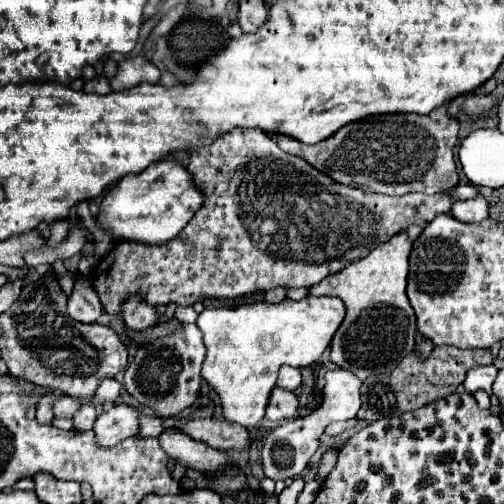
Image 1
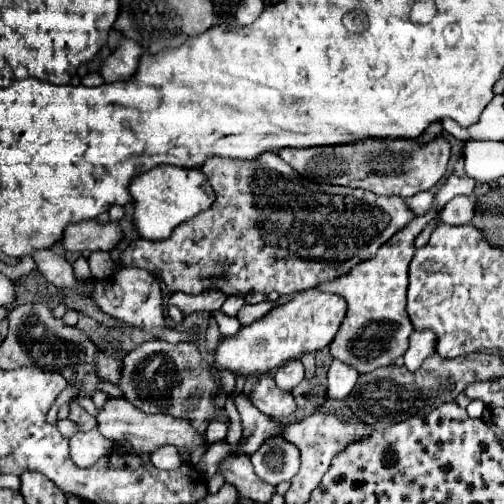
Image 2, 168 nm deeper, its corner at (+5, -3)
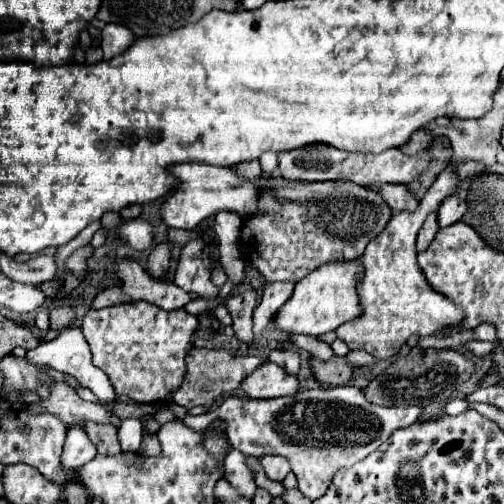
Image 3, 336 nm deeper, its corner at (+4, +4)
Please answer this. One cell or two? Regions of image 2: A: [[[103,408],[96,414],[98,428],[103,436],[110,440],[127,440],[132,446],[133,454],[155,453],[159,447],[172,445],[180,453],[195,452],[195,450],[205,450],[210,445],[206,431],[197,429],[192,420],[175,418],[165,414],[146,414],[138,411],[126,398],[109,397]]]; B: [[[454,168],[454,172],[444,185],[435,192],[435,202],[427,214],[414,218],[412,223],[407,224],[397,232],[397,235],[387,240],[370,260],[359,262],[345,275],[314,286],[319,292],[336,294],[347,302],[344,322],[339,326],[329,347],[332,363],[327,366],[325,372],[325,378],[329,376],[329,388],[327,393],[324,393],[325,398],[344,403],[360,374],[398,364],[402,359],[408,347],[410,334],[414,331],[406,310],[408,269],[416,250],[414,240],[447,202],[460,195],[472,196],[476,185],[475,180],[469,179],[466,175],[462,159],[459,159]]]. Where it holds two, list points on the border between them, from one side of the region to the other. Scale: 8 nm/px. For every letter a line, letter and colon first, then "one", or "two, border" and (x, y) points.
A: one
B: two, border (332, 359), (338, 359), (346, 363), (359, 375)

